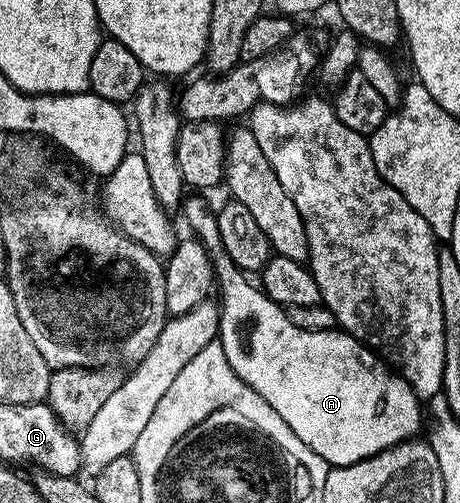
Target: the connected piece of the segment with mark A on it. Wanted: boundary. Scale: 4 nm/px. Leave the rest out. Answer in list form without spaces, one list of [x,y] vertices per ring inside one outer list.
[[[185,197],[182,203],[182,213],[188,221],[188,226],[193,235],[199,238],[200,243],[208,250],[212,258],[212,273],[215,285],[220,290],[218,305],[220,307],[220,332],[218,341],[222,344],[222,352],[226,360],[230,360],[230,368],[282,420],[290,424],[290,432],[310,448],[310,452],[318,452],[322,460],[328,462],[329,467],[349,466],[355,462],[366,460],[383,450],[389,450],[399,442],[406,442],[417,437],[420,430],[421,399],[406,384],[406,380],[393,371],[392,367],[385,364],[377,355],[373,354],[363,342],[359,342],[352,334],[345,334],[339,328],[332,330],[303,330],[289,311],[280,303],[270,300],[264,295],[263,290],[255,281],[248,282],[249,275],[239,270],[226,256],[222,248],[222,236],[218,236],[216,215],[203,202],[203,197]]]

